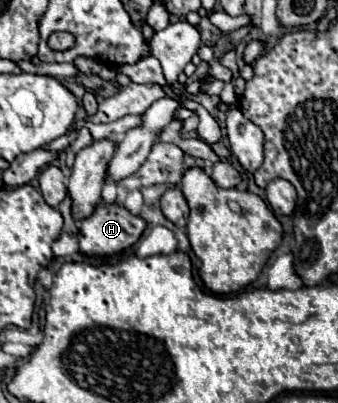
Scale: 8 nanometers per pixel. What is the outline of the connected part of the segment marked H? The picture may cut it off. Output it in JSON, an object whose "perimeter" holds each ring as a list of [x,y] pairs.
{"perimeter":[[[98,205],[94,213],[80,225],[80,251],[88,257],[110,257],[128,247],[132,247],[142,231],[146,221],[132,213],[126,213],[120,205]]]}

